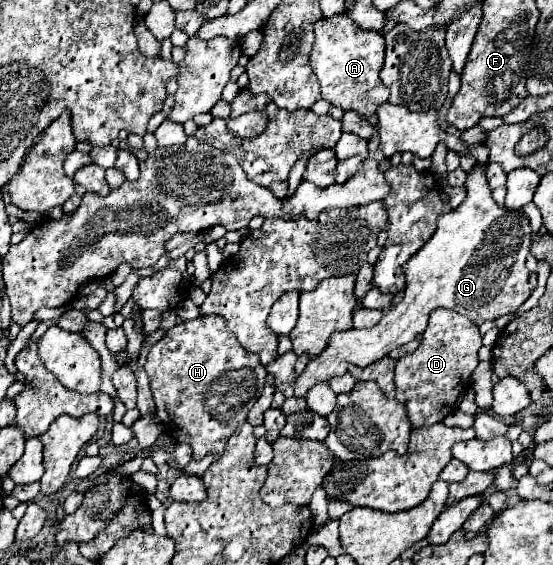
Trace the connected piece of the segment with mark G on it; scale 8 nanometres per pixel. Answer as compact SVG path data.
M473 169L467 175L465 189L465 201L437 219L437 231L433 237L403 265L407 281L403 301L393 305L371 329L333 333L327 347L311 359L303 375L297 377L295 397L305 397L307 389L317 381L343 375L351 363L367 367L385 357L391 349L409 343L415 335L423 333L429 313L435 307L457 311L481 325L483 321L495 321L503 315L515 313L527 301L531 293L527 285L529 271L525 267L525 257L531 249L529 219L521 211L499 207L491 197L485 173L479 169Z

